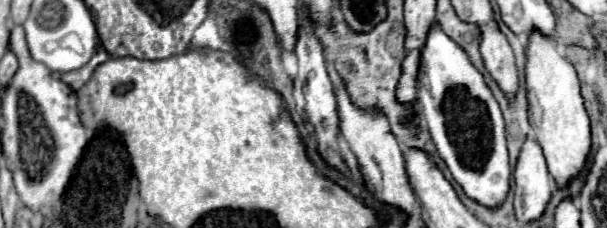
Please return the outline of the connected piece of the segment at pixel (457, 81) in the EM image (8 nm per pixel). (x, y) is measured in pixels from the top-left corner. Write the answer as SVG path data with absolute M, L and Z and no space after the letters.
M432 22L428 28L416 80L424 122L454 180L472 200L484 206L502 204L510 184L510 164L500 106L484 82L482 72L474 68L464 48L456 44L438 22Z

